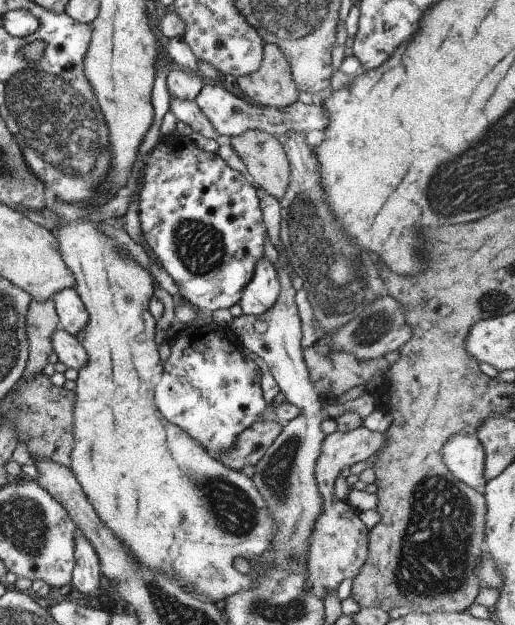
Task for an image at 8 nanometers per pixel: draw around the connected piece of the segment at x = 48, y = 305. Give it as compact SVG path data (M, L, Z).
M31 300L26 309L26 340L28 358L25 362L22 380L30 380L40 374L48 356L52 352L50 334L57 329L58 318L51 300L38 302Z

